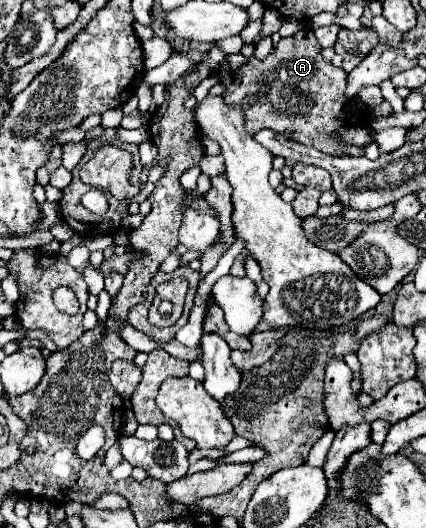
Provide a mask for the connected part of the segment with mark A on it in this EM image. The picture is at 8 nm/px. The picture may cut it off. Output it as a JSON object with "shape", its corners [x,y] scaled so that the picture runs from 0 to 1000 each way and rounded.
{"shape":[[[732,55],[700,59],[685,70],[671,70],[657,78],[657,85],[624,108],[624,112],[596,112],[596,108],[568,108],[568,104],[535,104],[507,131],[516,157],[535,165],[526,176],[531,195],[563,195],[577,180],[606,180],[606,195],[577,210],[577,248],[587,256],[601,256],[610,244],[638,244],[643,252],[667,256],[681,267],[700,267],[714,275],[737,275],[765,294],[798,294],[793,271],[784,256],[803,241],[803,206],[812,206],[812,134],[798,127],[784,127],[775,116],[756,108],[756,89],[746,85]]]}

